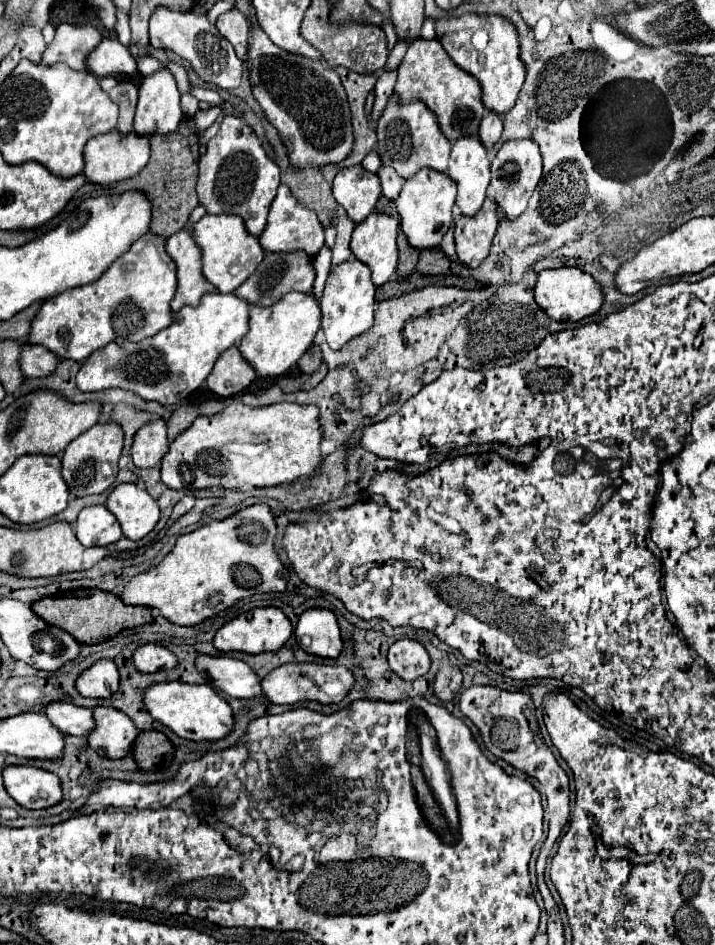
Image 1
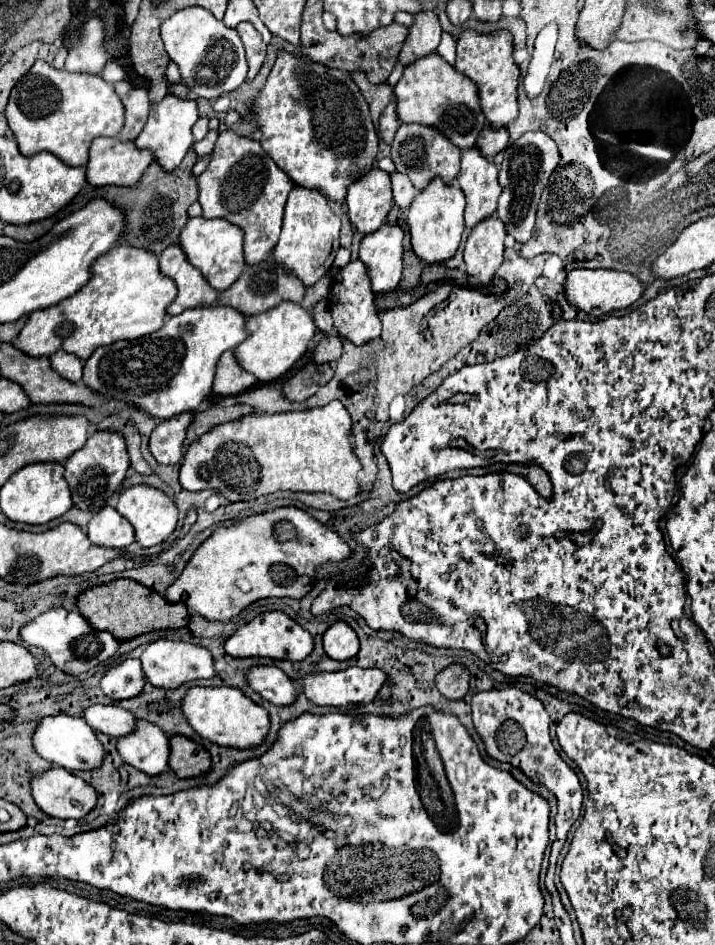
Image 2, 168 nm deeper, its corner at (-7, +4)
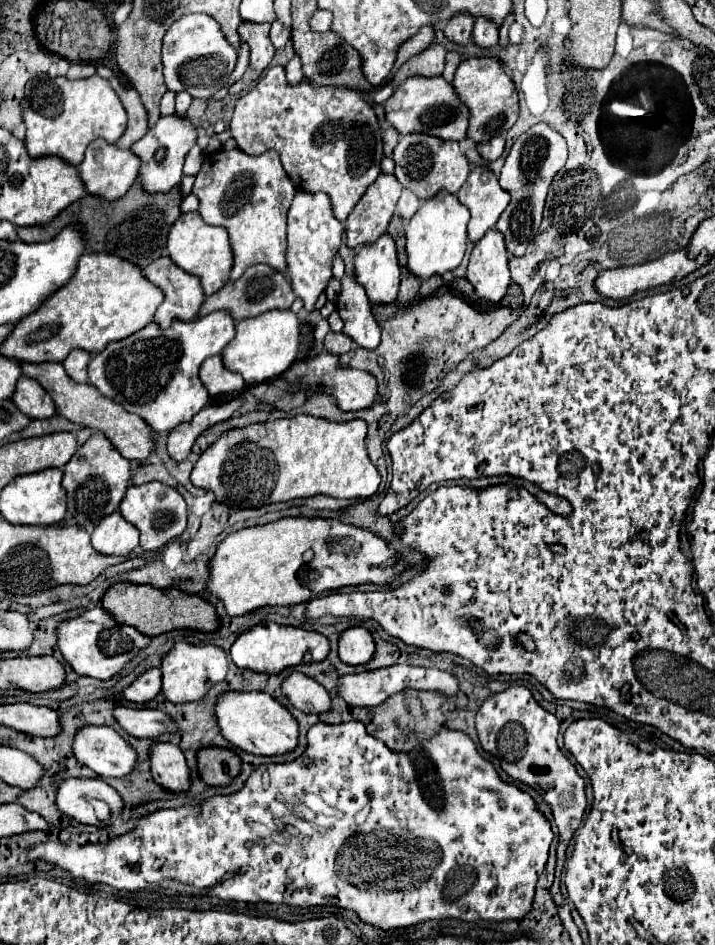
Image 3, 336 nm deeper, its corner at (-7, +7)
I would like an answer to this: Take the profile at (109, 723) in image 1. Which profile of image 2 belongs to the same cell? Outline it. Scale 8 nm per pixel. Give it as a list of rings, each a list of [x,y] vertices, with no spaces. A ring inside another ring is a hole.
[[[140,721],[132,735],[118,739],[118,753],[126,759],[126,763],[152,777],[170,769],[168,735],[148,721]]]

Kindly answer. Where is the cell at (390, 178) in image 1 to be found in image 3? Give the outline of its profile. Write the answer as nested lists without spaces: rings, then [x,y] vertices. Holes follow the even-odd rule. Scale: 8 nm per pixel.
[[[404,188],[402,196],[398,200],[398,206],[396,206],[396,214],[402,216],[404,220],[410,220],[416,214],[416,210],[420,208],[420,204],[422,204],[420,198],[414,192],[410,192],[408,188]]]

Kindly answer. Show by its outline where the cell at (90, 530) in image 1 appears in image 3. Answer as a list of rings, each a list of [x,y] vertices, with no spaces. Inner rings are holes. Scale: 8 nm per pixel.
[[[112,512],[100,520],[92,532],[92,546],[108,556],[128,556],[138,546],[138,528]]]

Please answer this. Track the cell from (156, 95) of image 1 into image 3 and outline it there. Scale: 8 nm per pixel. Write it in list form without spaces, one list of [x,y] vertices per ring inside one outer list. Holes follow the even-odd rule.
[[[178,114],[160,116],[160,120],[130,148],[136,156],[140,156],[140,180],[146,192],[168,192],[172,186],[182,180],[182,164],[188,150],[196,144],[196,126],[188,118],[180,118]]]

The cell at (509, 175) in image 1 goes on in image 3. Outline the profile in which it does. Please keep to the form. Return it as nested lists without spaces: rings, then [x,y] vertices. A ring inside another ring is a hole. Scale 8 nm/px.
[[[540,122],[516,138],[500,172],[500,186],[510,194],[510,204],[496,222],[496,228],[504,234],[508,254],[522,256],[526,248],[534,242],[540,228],[548,188],[556,172],[566,164],[566,156],[568,156],[566,140],[548,124]]]

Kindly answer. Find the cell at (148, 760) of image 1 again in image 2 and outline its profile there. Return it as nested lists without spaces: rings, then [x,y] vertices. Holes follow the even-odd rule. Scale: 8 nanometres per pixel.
[[[170,737],[170,767],[178,777],[204,777],[212,769],[210,753],[204,745],[188,737]]]

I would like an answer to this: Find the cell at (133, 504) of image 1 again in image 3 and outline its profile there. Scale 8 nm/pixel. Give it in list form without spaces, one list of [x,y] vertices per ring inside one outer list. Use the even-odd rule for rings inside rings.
[[[148,482],[142,486],[128,486],[128,490],[120,502],[120,514],[140,530],[142,550],[154,552],[154,550],[160,550],[162,546],[166,546],[170,540],[178,538],[186,530],[188,506],[174,488],[170,488],[162,482]]]

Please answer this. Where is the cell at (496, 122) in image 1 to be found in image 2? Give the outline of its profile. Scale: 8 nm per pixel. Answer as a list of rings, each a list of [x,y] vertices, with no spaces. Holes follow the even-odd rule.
[[[484,127],[476,139],[476,147],[478,151],[492,159],[494,155],[498,155],[500,151],[504,151],[508,145],[508,131],[506,129],[492,129],[492,127]]]

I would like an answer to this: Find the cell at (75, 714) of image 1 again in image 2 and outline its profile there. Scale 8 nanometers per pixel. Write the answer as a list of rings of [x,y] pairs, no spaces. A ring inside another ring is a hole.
[[[92,705],[84,711],[84,719],[100,733],[122,737],[136,729],[136,715],[118,705]]]

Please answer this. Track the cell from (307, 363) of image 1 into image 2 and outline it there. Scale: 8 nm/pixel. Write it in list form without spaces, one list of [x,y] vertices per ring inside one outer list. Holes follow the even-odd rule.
[[[326,335],[314,349],[316,363],[332,363],[342,355],[342,339],[338,335]]]

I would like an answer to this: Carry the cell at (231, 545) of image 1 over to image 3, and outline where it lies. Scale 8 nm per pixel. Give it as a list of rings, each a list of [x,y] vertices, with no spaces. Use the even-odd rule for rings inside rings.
[[[280,518],[276,522],[268,522],[262,526],[250,526],[238,532],[228,534],[216,548],[216,554],[208,562],[208,580],[206,580],[206,592],[210,592],[214,598],[222,600],[228,616],[242,616],[250,610],[262,608],[262,606],[294,606],[306,600],[316,598],[320,592],[326,590],[338,590],[342,586],[356,586],[356,584],[384,584],[396,578],[406,568],[406,562],[400,562],[398,570],[394,566],[388,566],[388,560],[394,554],[388,550],[386,542],[356,526],[342,524],[334,518]]]

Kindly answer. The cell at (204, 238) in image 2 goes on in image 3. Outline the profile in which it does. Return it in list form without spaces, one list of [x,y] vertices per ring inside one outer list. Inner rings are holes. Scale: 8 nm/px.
[[[198,212],[182,214],[174,222],[174,226],[170,228],[170,234],[168,234],[166,248],[168,248],[168,256],[180,268],[184,268],[190,274],[196,274],[202,280],[202,288],[204,288],[206,296],[218,292],[230,280],[230,270],[232,270],[232,264],[234,264],[234,254],[232,254],[228,232],[222,226],[206,224]]]

